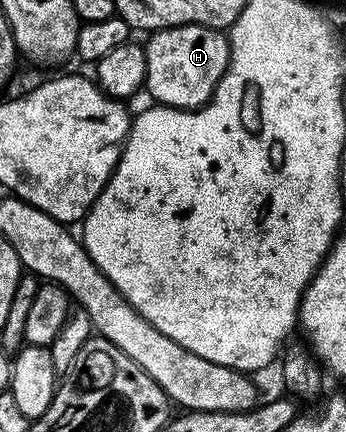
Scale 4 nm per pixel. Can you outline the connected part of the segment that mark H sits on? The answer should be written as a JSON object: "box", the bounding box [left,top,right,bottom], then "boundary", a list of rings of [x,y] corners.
{"box":[144,25,229,109],"boundary":[[[182,25],[166,27],[163,31],[153,31],[147,36],[148,43],[144,47],[146,53],[146,91],[153,95],[157,104],[165,107],[182,107],[195,109],[203,107],[212,98],[218,81],[228,68],[229,36],[223,30],[202,25]]]}

